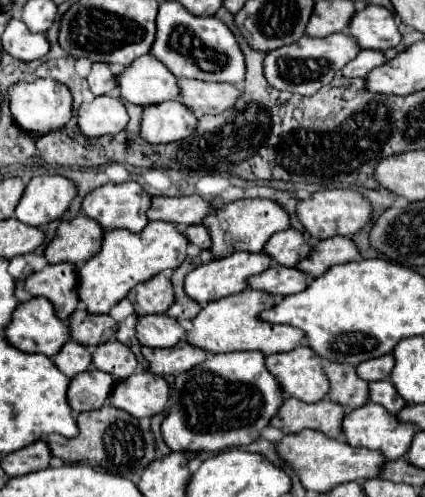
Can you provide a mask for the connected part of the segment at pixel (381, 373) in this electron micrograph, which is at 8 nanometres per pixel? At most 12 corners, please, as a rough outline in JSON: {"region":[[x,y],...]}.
{"region":[[382,355],[358,365],[368,383],[390,379],[394,357]]}

